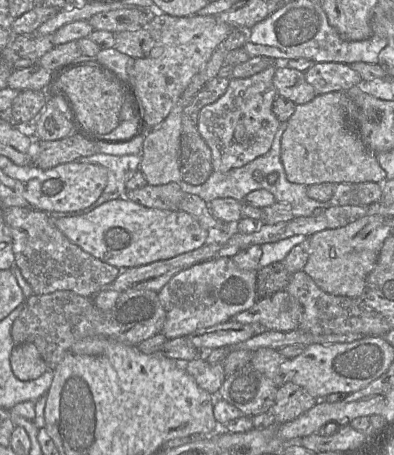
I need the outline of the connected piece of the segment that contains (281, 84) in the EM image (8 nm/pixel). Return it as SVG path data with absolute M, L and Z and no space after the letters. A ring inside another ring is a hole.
M277 64L273 85L278 96L301 105L310 102L316 95L312 85L306 82L304 72Z

